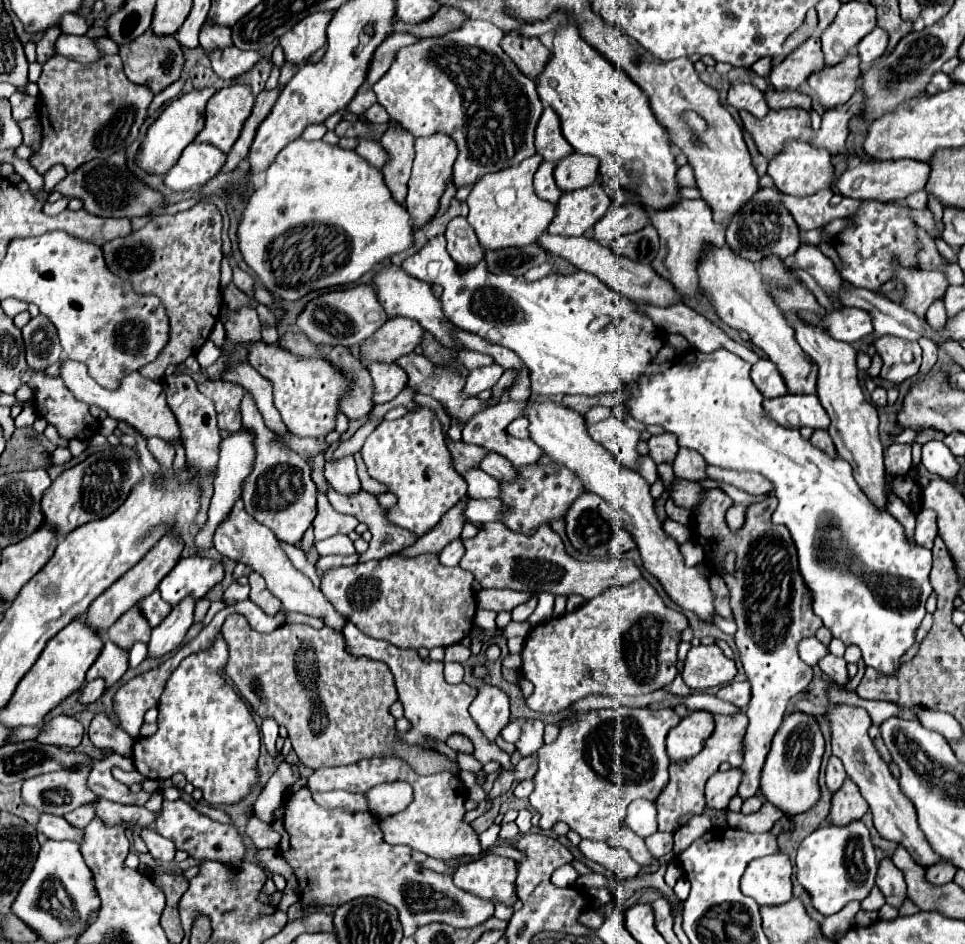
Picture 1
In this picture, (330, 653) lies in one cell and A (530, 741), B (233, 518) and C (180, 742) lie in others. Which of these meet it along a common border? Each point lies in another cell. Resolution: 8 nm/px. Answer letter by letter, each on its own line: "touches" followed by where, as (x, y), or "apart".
A: apart
B: touches (334, 630)
C: touches (227, 677)

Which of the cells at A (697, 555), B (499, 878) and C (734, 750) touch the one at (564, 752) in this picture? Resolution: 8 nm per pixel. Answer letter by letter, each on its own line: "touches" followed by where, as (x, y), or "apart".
A: apart
B: apart
C: touches (667, 783)

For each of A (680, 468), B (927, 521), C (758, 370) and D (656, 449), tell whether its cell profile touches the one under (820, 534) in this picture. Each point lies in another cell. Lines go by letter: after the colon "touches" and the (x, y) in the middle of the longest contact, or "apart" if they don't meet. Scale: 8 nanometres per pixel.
A: touches (697, 452)
B: touches (923, 546)
C: touches (754, 384)
D: touches (675, 437)

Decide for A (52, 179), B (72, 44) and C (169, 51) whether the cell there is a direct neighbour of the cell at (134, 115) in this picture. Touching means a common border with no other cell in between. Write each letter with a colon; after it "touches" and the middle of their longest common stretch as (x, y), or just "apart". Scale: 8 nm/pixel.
A: touches (54, 166)
B: touches (78, 60)
C: touches (131, 80)

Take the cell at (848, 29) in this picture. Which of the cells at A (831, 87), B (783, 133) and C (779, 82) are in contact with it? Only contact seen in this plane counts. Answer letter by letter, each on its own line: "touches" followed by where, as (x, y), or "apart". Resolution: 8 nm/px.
A: touches (840, 60)
B: apart
C: touches (821, 49)

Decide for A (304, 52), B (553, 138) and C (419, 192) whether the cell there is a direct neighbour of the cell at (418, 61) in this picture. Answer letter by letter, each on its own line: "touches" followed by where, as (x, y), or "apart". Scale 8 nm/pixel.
A: apart
B: touches (535, 129)
C: touches (454, 143)

